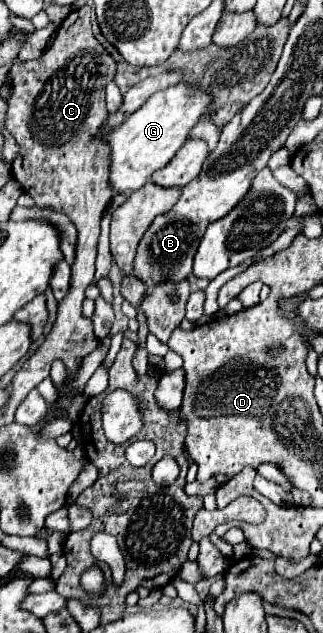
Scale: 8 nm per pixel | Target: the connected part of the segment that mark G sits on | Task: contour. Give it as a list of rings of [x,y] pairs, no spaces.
[[[183,82],[157,92],[151,96],[137,112],[133,112],[119,128],[111,130],[105,136],[105,142],[111,150],[109,154],[109,186],[113,192],[135,192],[143,188],[151,174],[163,168],[183,146],[189,130],[197,124],[203,110],[209,106],[211,96],[199,88],[183,86]]]

